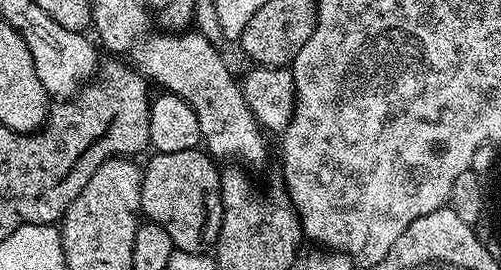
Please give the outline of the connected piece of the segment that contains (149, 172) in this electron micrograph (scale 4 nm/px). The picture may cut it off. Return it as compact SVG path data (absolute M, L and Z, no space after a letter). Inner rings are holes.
M201 148L154 153L152 157L149 163L144 163L141 176L142 215L148 221L159 224L159 228L171 236L178 251L186 254L208 251L216 243L223 224L221 170L218 163Z

